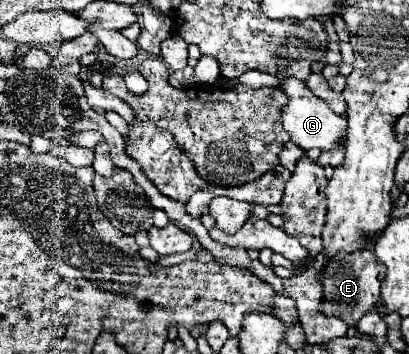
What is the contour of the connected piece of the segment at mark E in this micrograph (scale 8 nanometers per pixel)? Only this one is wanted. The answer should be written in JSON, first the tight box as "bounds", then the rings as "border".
{"bounds":[322,250,384,326],"border":[[[360,250],[354,254],[336,256],[324,274],[324,300],[322,312],[336,316],[348,326],[356,326],[358,320],[376,308],[380,298],[380,286],[384,282],[384,266],[378,264],[372,250]]]}

